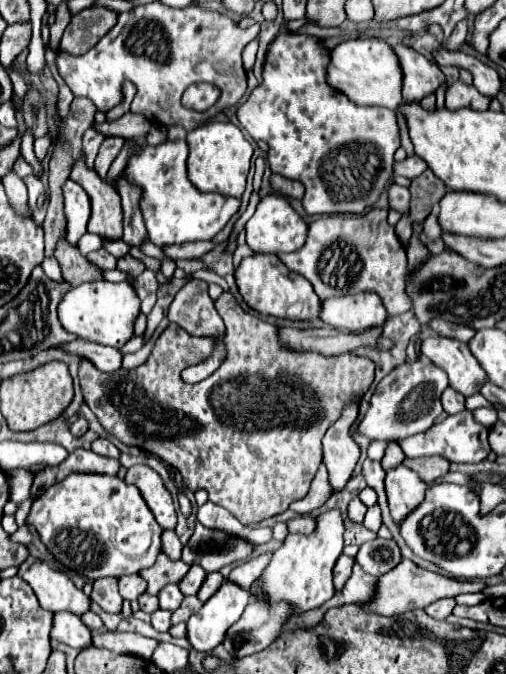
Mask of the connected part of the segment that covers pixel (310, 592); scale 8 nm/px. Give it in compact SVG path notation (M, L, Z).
M338 507L328 509L316 517L316 529L308 535L288 535L278 551L274 551L270 565L260 575L260 591L272 601L290 601L294 613L322 605L334 595L332 569L344 547L344 517Z

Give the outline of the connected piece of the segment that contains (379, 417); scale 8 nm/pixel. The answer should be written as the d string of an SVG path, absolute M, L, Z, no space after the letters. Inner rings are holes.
M420 357L418 361L406 361L386 375L374 389L370 407L358 423L358 433L370 441L402 441L410 435L426 433L442 413L440 395L448 387L446 373L436 367L430 359Z

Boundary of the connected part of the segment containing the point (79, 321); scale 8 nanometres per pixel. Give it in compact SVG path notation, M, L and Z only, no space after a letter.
M88 281L72 287L58 305L60 325L84 341L122 347L134 335L134 319L140 313L140 299L132 285L110 281Z

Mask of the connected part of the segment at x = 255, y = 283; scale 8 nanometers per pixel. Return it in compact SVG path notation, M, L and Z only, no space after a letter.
M250 255L236 269L236 283L244 301L262 315L272 315L290 321L312 321L320 317L322 301L314 293L314 287L308 279L292 273L278 257L268 255Z

